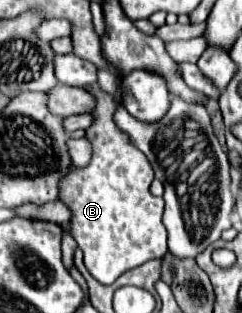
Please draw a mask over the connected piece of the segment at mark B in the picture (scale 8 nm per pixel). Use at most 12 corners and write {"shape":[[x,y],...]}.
{"shape":[[102,90],[92,164],[62,202],[88,272],[112,284],[168,252],[148,158]]}

